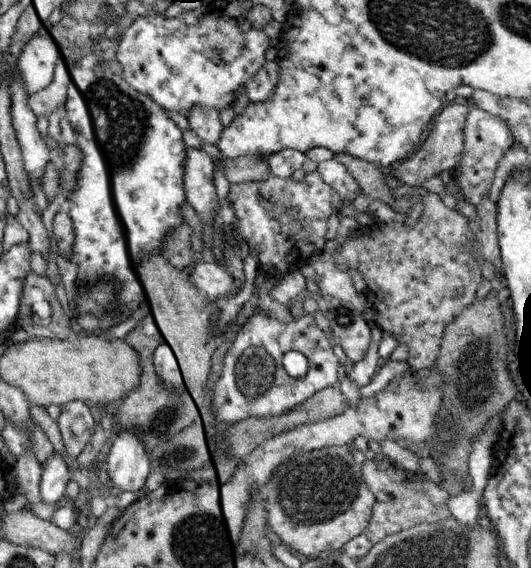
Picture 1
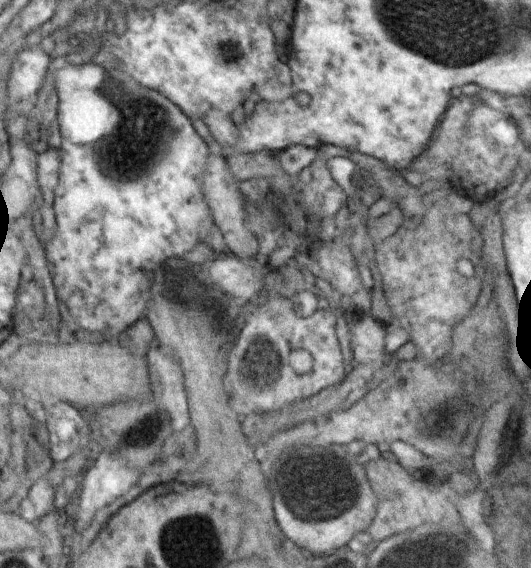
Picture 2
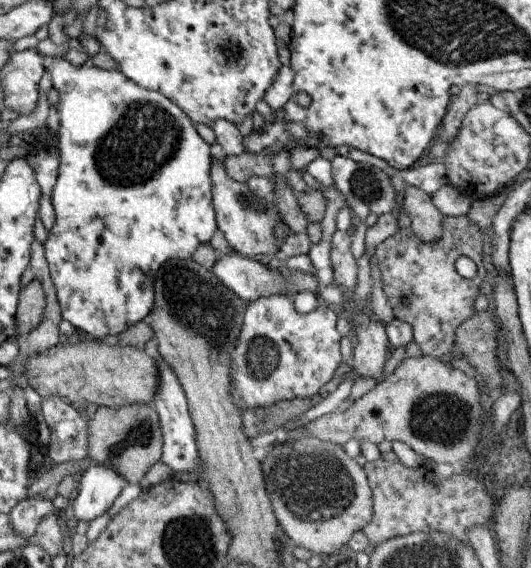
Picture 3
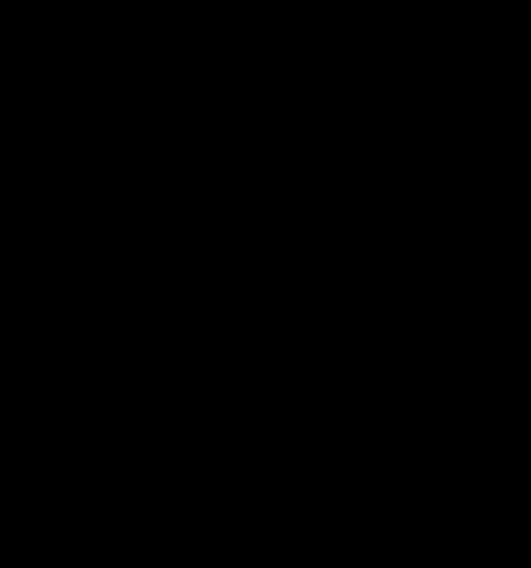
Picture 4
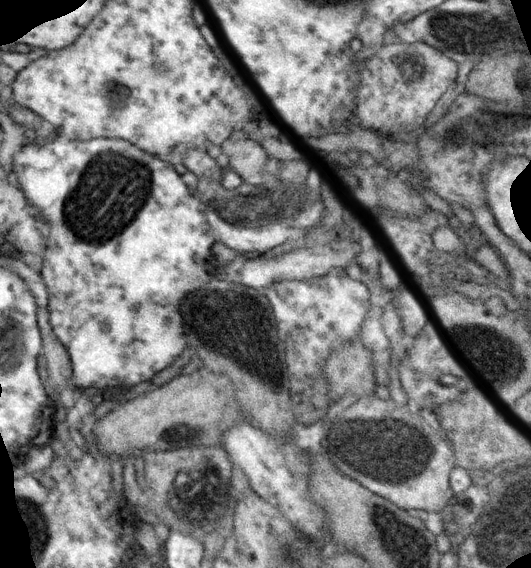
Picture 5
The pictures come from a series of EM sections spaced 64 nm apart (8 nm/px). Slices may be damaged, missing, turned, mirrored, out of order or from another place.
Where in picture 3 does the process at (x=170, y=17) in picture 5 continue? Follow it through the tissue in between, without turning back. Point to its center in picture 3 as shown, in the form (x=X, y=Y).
(x=212, y=52)

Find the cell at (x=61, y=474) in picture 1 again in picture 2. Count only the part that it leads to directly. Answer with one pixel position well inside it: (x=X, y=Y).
(x=40, y=500)

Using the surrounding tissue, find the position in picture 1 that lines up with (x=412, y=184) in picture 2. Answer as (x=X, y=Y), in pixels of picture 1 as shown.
(x=406, y=186)

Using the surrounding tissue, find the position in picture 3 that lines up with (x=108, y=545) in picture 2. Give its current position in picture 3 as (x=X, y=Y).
(x=108, y=545)

